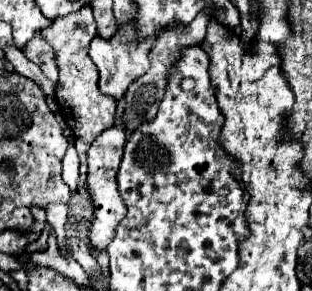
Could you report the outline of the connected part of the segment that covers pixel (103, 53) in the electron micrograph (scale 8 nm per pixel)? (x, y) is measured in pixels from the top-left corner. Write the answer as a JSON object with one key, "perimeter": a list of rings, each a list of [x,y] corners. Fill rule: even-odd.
{"perimeter":[[[127,25],[127,29],[119,29],[111,41],[105,41],[101,37],[95,37],[91,41],[89,57],[99,69],[99,89],[103,95],[109,95],[113,99],[121,99],[127,91],[127,87],[139,79],[149,69],[149,51],[153,47],[153,41],[135,41],[135,29]]]}

